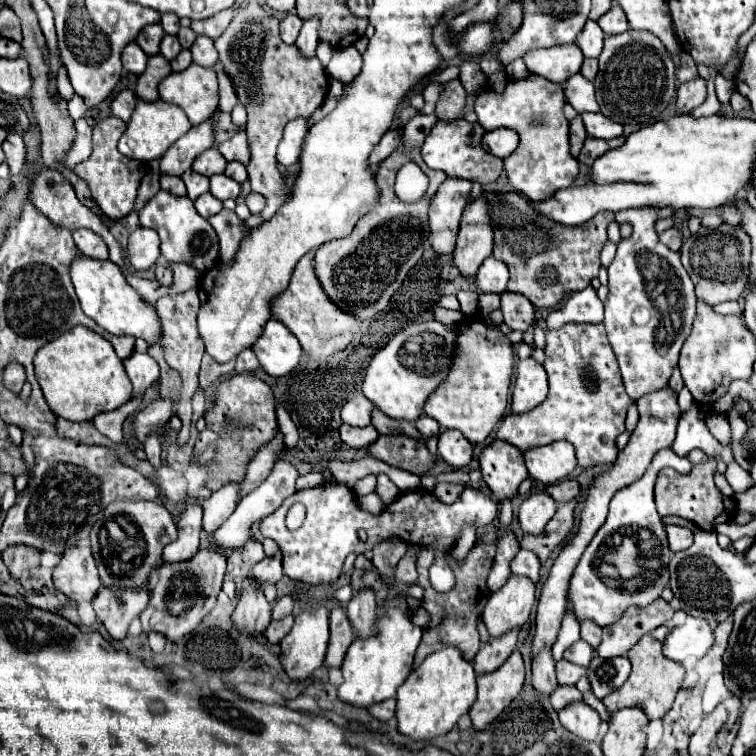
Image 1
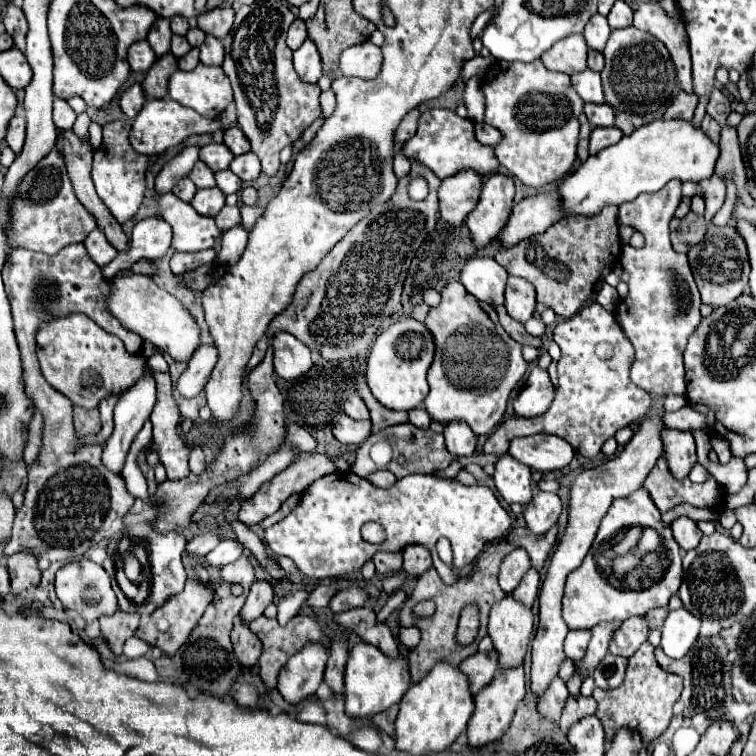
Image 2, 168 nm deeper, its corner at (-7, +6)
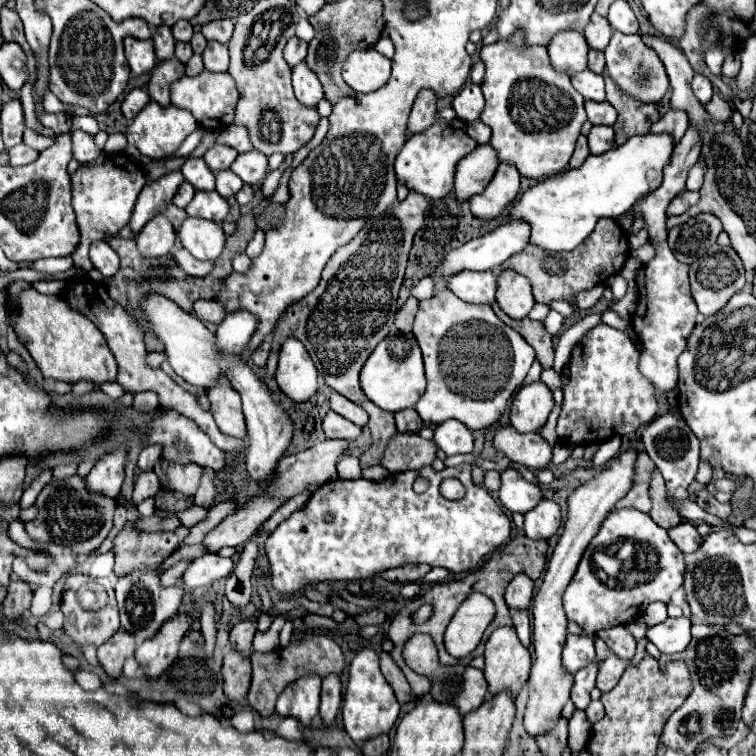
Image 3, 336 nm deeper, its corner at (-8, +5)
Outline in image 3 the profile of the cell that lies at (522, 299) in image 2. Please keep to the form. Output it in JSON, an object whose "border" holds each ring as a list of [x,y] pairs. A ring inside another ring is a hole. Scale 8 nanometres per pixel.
{"border":[[[502,269],[498,273],[496,301],[508,317],[524,319],[534,307],[532,287],[528,285],[528,279],[512,269]]]}

